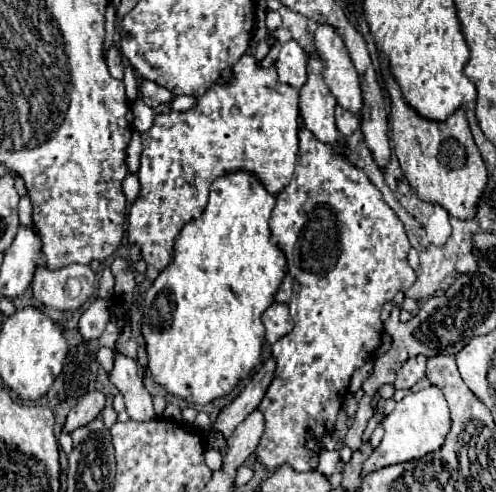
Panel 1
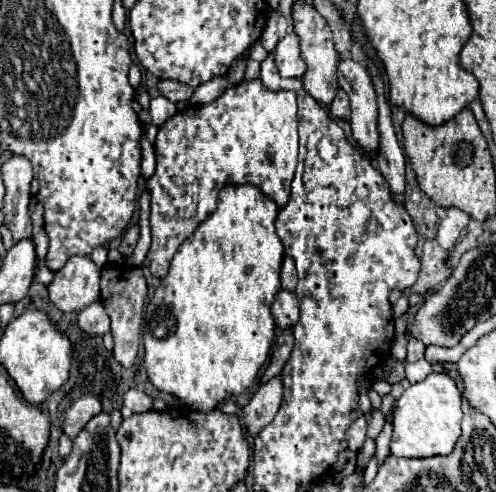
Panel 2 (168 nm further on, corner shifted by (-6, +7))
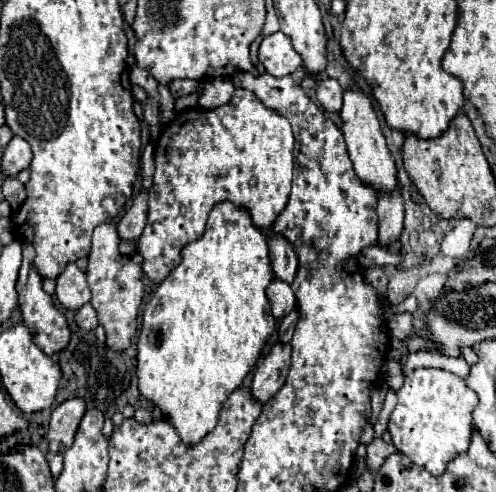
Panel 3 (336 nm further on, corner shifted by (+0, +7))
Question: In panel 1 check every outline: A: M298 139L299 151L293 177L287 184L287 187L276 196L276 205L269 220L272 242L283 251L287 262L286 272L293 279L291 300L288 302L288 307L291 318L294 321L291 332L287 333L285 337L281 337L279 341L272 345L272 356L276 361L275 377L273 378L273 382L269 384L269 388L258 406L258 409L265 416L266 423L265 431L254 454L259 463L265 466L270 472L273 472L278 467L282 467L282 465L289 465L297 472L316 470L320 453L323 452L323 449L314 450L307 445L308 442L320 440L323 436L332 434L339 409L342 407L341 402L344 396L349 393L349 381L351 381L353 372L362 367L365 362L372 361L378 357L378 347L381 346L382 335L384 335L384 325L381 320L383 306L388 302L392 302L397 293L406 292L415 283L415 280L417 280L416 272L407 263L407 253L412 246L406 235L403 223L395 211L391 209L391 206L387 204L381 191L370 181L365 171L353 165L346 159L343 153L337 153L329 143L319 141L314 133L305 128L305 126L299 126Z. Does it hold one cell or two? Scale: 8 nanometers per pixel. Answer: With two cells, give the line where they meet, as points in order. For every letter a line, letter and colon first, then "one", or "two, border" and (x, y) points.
A: one

